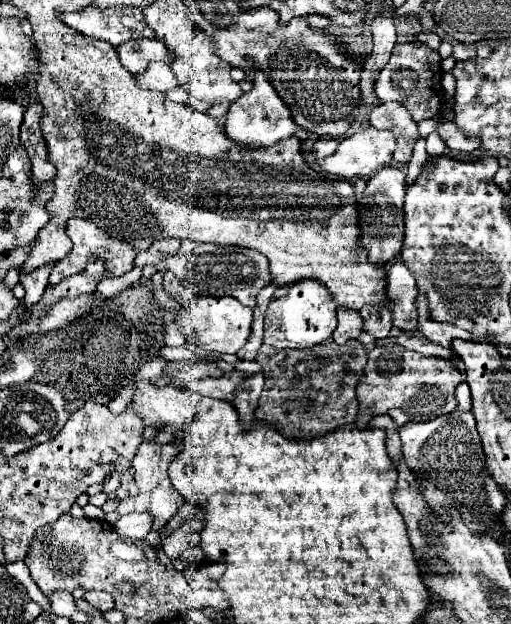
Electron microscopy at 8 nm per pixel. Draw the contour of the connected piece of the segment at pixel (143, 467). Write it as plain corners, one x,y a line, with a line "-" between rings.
154,441
150,443
142,443
136,451
134,457
134,473
136,473
136,485
138,485
138,495
132,499
124,499
118,503
118,513
150,513
154,517
152,521
152,529
160,531
168,519
180,509
180,505
184,505
186,501
178,495
178,491
172,487
170,479
168,479
168,465
170,461
182,451
182,445
178,441
168,443
168,445
156,445

